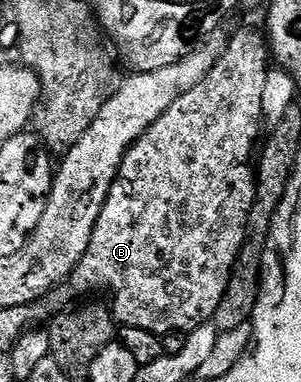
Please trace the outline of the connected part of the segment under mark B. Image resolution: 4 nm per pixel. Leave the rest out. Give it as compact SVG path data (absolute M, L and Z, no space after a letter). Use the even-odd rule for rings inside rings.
M241 31L237 36L230 38L227 43L227 50L225 52L225 56L219 60L219 62L215 65L215 69L211 69L211 73L207 78L203 80L199 85L195 85L195 89L191 89L187 93L183 93L183 97L179 97L177 101L138 140L136 140L132 147L125 154L125 159L121 163L121 168L117 173L117 177L113 182L113 186L110 189L109 199L106 201L105 206L100 208L99 211L99 222L93 231L93 238L89 240L89 246L87 250L84 252L85 255L81 260L76 260L75 266L73 268L72 274L69 276L67 280L67 287L70 287L73 291L78 291L79 294L85 295L88 291L93 291L97 287L97 282L101 282L103 286L106 287L107 290L113 294L113 305L111 304L111 312L118 324L121 327L134 327L135 329L143 329L151 332L153 335L157 335L160 337L164 337L166 335L170 335L173 332L188 332L190 329L198 326L202 322L203 316L201 316L201 311L210 310L210 308L215 308L220 305L220 301L222 297L225 295L225 291L228 289L228 285L231 280L231 276L234 274L235 264L239 259L239 252L242 248L243 239L242 236L237 236L237 231L233 228L233 223L241 222L241 225L248 224L249 221L249 211L252 209L252 205L257 193L257 182L258 176L255 174L255 167L252 163L249 164L254 158L255 153L249 150L249 139L257 143L257 140L253 138L253 119L261 119L257 115L257 103L263 105L263 93L267 89L267 84L265 83L269 79L269 75L265 72L265 47L267 51L267 43L264 38L261 39L256 35L253 31Z

